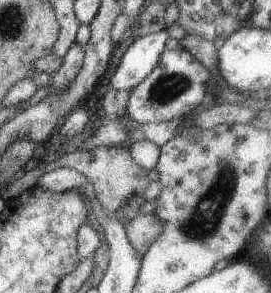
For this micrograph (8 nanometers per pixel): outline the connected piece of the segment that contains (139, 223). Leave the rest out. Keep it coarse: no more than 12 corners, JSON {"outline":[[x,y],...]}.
{"outline":[[140,213],[124,227],[131,246],[143,256],[163,224]]}

